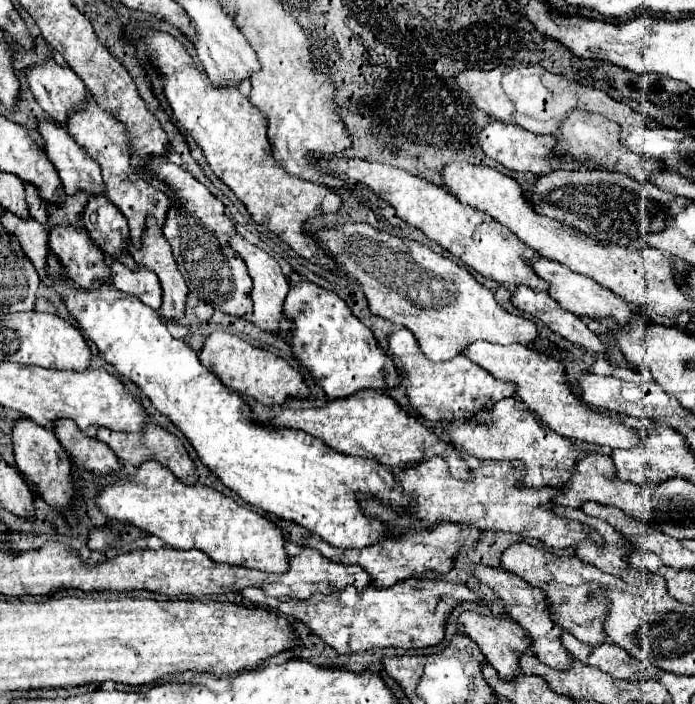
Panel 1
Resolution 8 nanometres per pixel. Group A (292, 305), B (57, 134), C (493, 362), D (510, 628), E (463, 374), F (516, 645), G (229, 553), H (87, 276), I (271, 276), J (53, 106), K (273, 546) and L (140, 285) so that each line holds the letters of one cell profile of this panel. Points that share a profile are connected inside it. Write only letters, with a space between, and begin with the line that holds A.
A
B
C
D F
E
G K
H
I
J
L

